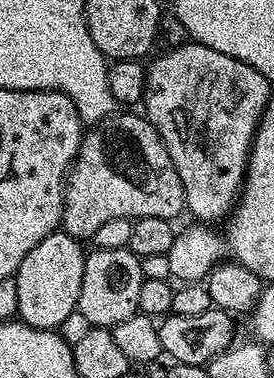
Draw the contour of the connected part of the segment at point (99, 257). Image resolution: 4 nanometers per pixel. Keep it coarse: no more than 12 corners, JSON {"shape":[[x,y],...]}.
{"shape":[[92,249],[78,313],[110,328],[140,313],[141,260]]}

